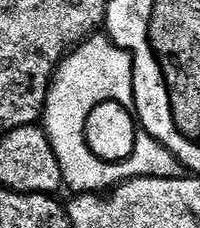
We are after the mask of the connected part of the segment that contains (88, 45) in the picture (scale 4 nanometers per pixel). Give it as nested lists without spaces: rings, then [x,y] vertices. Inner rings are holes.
[[[93,35],[84,41],[81,45],[76,46],[63,61],[60,62],[55,77],[52,79],[52,86],[48,88],[48,102],[44,105],[44,115],[42,118],[42,128],[45,133],[47,133],[50,143],[54,147],[54,155],[58,155],[58,163],[62,167],[62,175],[64,176],[64,184],[73,194],[79,195],[81,193],[99,193],[103,194],[105,191],[111,190],[113,187],[124,184],[125,181],[133,181],[136,177],[179,177],[182,173],[182,166],[180,160],[177,159],[171,151],[168,150],[166,146],[162,143],[158,143],[154,138],[152,138],[147,131],[141,128],[135,130],[136,134],[132,137],[132,150],[129,151],[128,157],[116,157],[116,153],[112,150],[112,141],[116,141],[120,137],[120,131],[122,121],[106,121],[107,127],[104,129],[88,129],[88,124],[92,121],[92,116],[97,116],[97,109],[94,108],[94,103],[92,101],[98,101],[96,97],[92,99],[92,95],[120,95],[114,87],[118,85],[124,85],[124,87],[130,87],[130,91],[134,91],[132,86],[132,56],[128,53],[127,49],[119,49],[114,42],[112,42],[111,37],[107,35]]]

